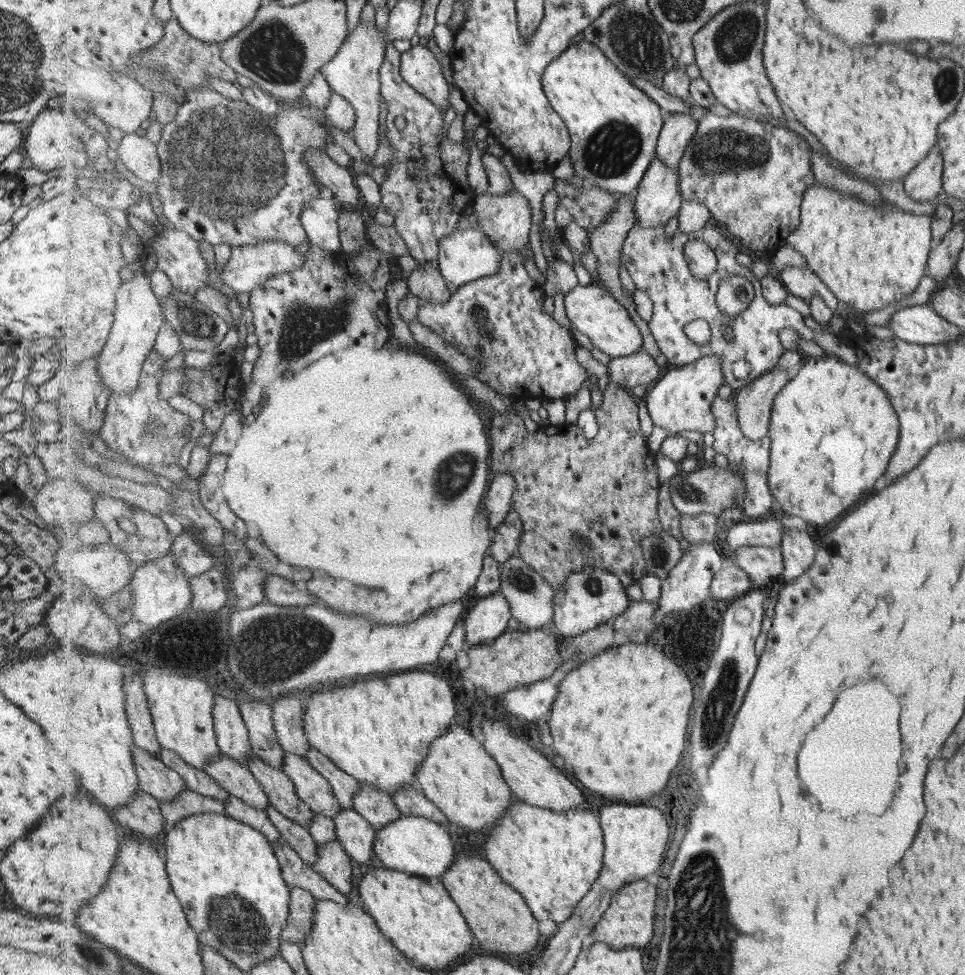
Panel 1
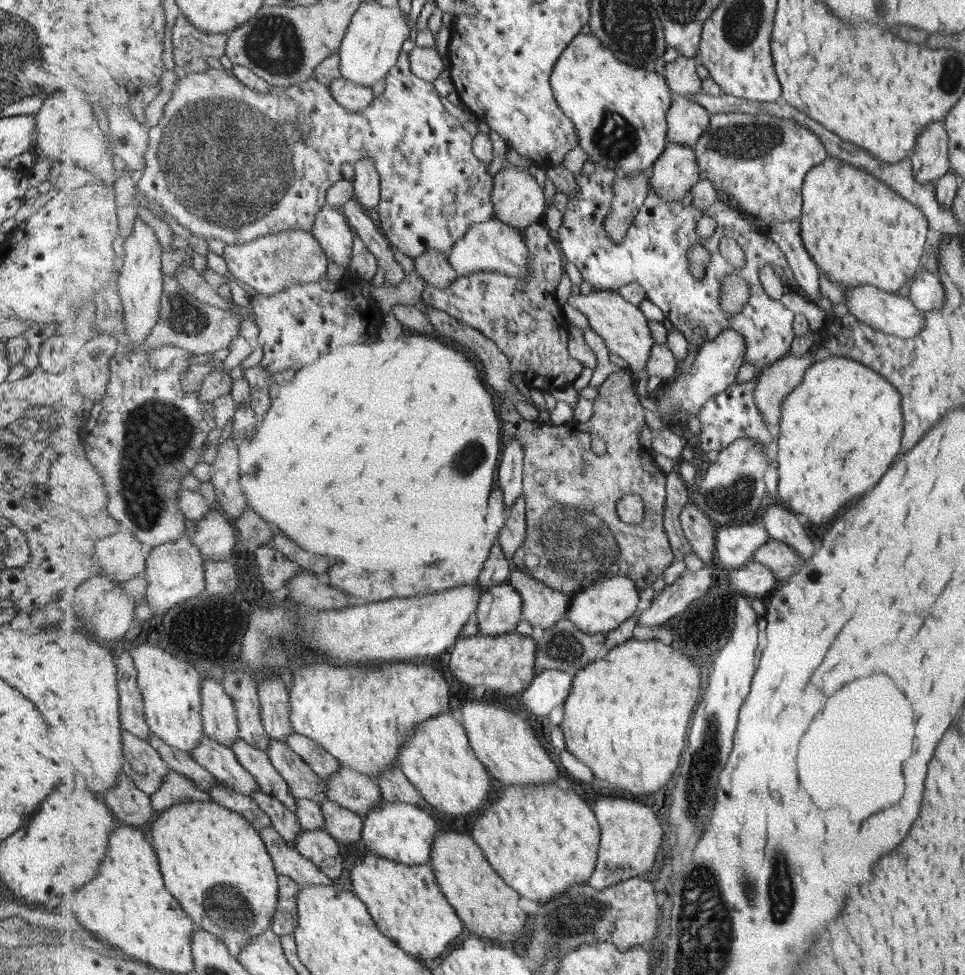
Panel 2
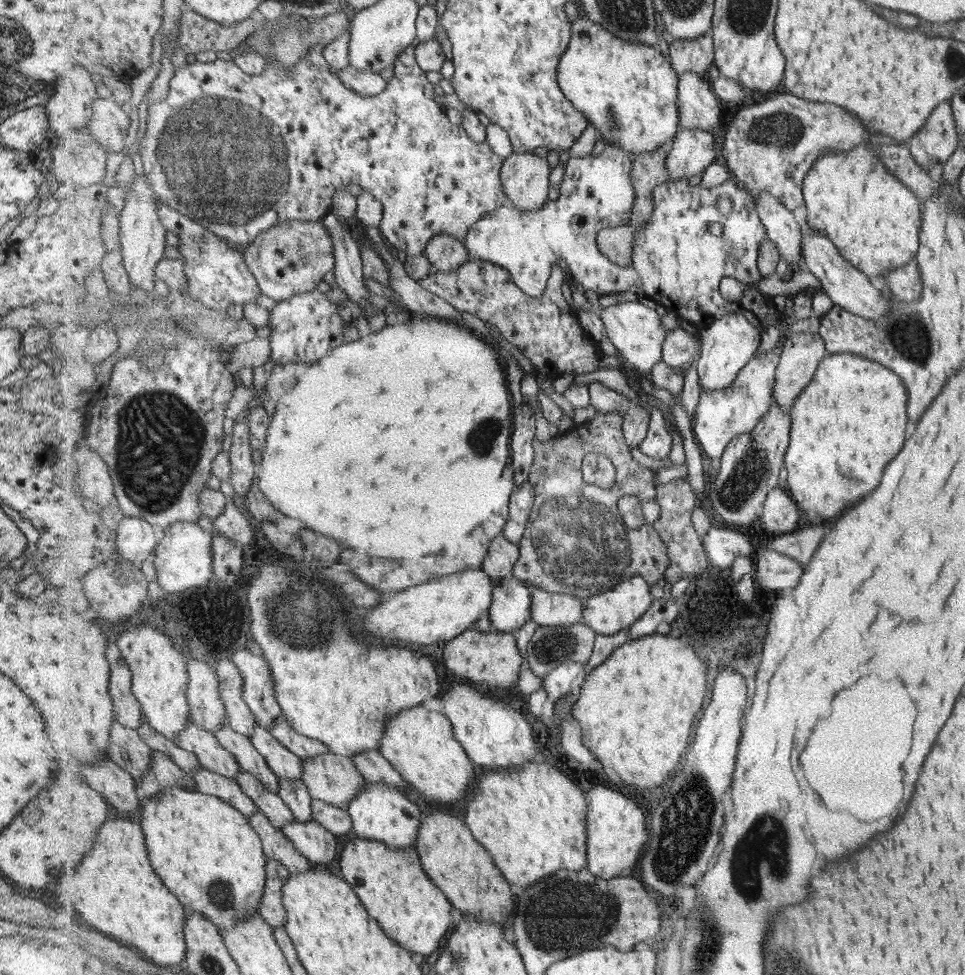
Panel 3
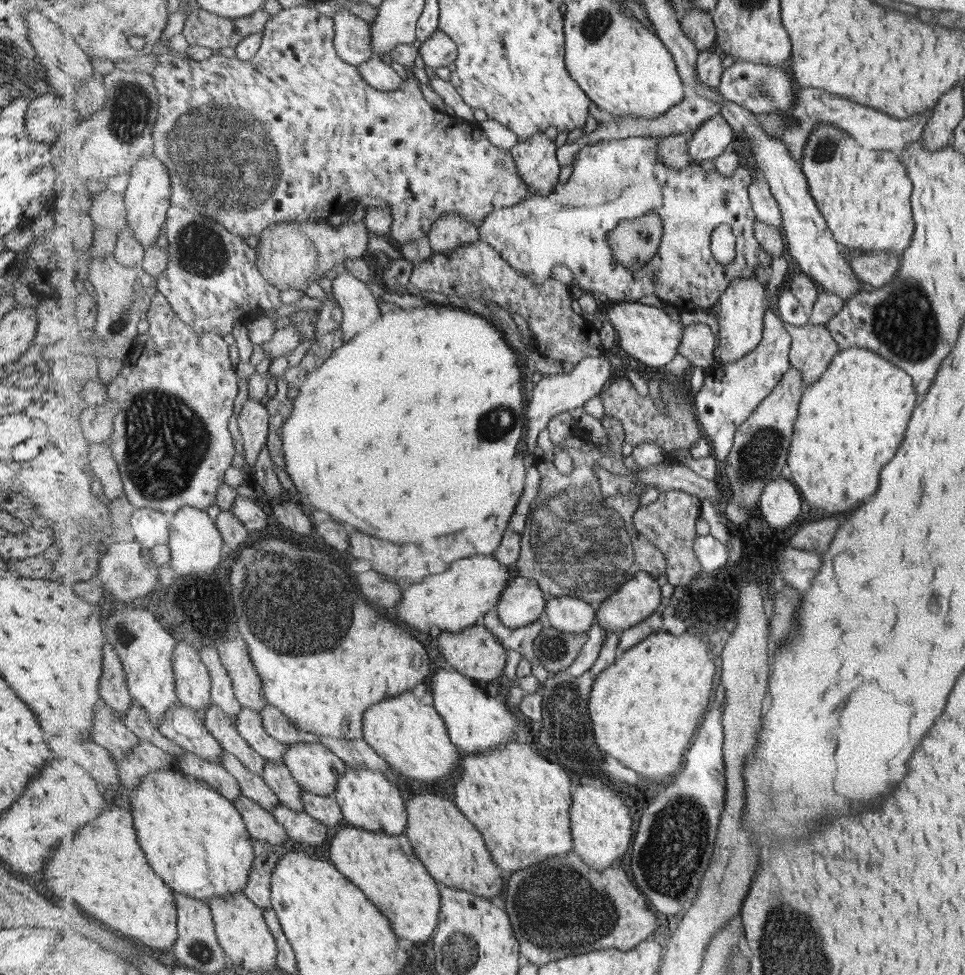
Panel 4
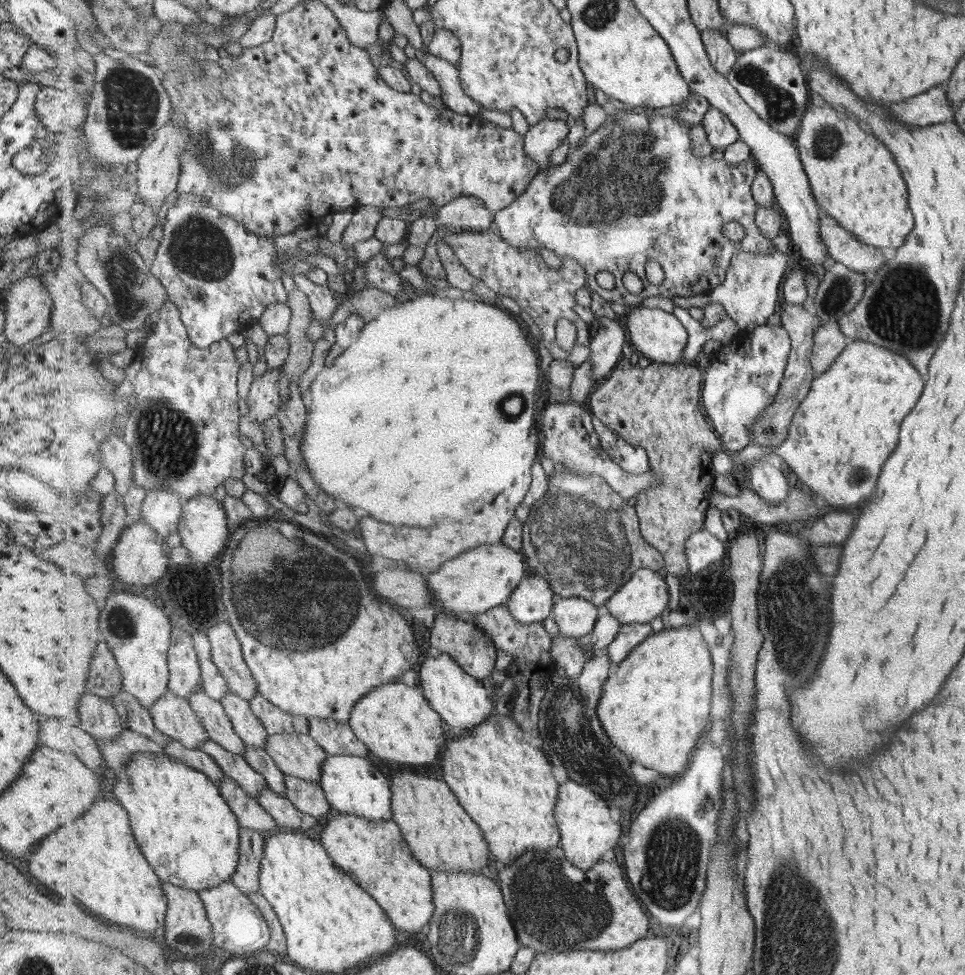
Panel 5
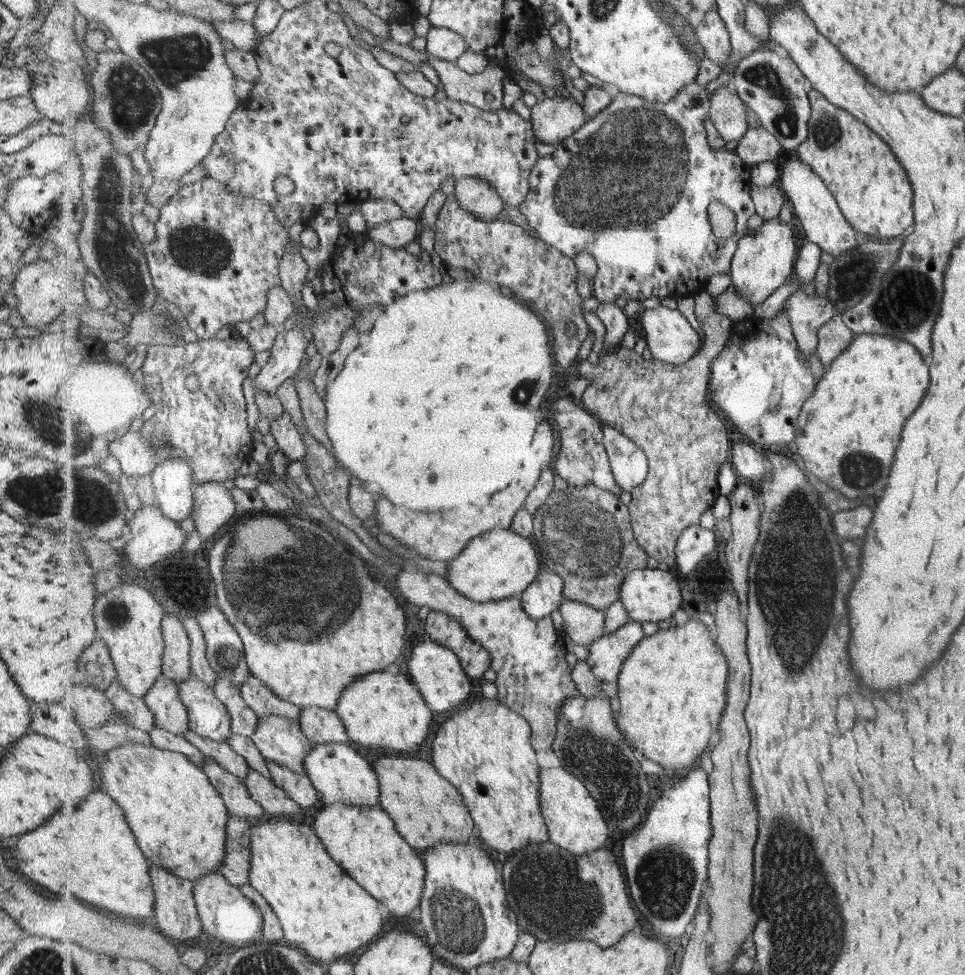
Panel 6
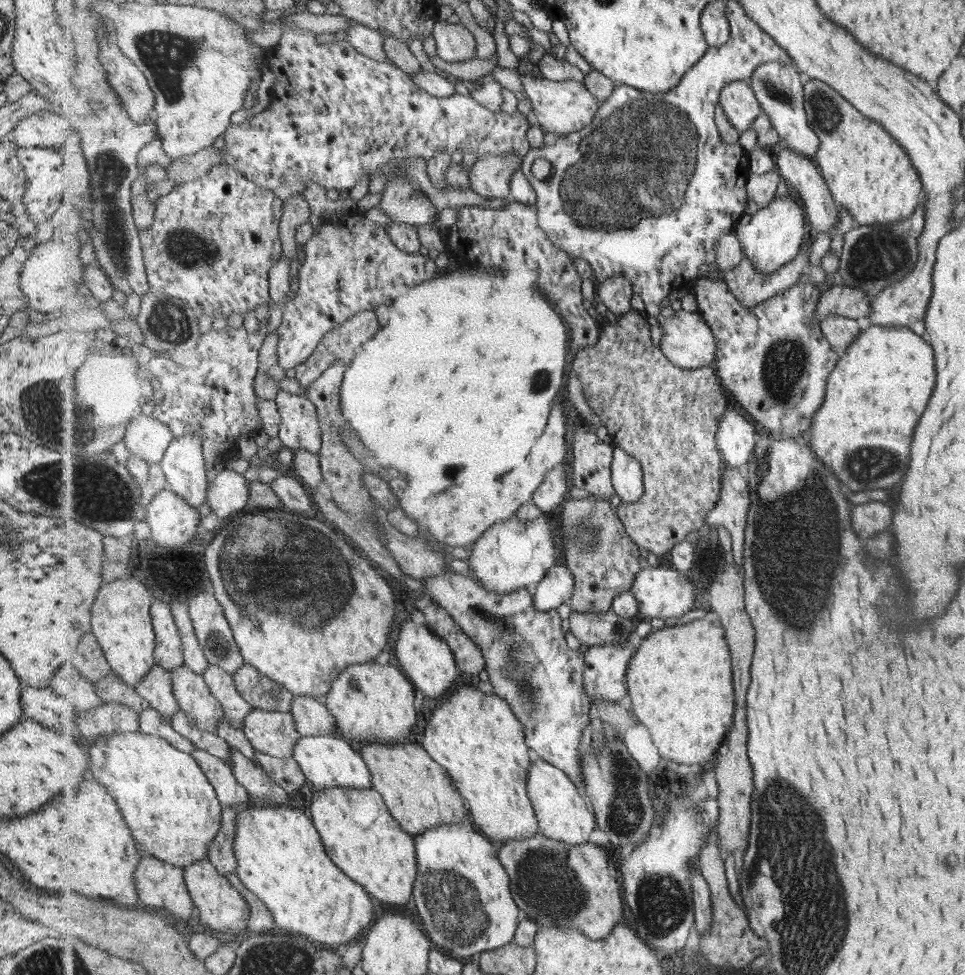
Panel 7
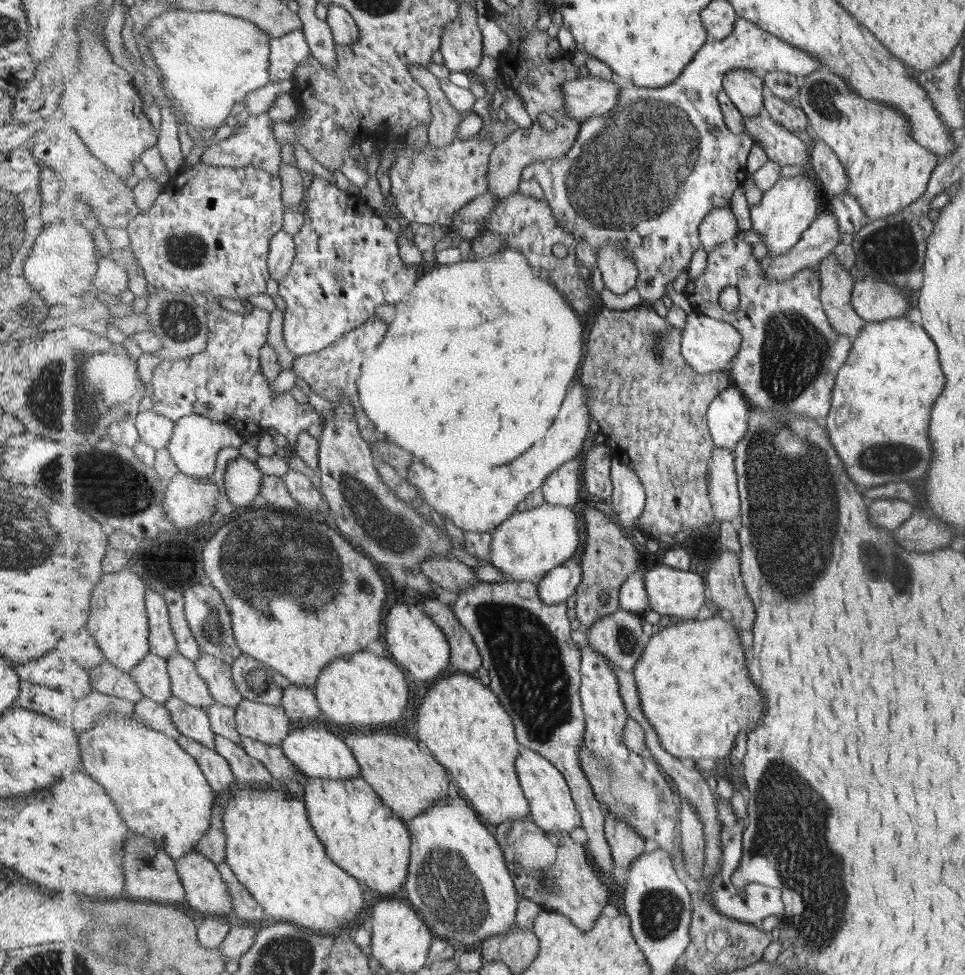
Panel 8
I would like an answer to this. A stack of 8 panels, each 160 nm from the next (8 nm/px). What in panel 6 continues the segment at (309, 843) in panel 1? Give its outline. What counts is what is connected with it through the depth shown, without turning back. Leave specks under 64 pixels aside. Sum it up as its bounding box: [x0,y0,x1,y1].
[184,730,250,780]

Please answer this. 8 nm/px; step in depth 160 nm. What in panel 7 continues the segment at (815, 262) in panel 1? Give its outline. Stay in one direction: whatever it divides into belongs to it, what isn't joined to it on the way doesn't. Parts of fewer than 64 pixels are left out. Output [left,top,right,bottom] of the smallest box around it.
[804,79,922,225]

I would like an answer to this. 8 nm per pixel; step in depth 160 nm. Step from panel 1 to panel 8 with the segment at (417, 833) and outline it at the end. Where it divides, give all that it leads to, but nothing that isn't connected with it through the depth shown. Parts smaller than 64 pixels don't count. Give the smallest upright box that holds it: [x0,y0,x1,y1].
[281,723,361,780]

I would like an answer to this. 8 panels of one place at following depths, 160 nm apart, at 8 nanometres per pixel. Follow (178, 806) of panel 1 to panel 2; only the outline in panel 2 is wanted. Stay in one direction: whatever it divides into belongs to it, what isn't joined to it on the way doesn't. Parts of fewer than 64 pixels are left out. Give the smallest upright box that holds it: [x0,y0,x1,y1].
[151,768,213,814]

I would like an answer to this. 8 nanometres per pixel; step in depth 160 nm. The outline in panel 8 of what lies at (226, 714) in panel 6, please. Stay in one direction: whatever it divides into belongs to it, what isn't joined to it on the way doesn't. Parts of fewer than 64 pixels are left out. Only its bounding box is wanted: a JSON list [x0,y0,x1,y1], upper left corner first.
[168,652,216,710]

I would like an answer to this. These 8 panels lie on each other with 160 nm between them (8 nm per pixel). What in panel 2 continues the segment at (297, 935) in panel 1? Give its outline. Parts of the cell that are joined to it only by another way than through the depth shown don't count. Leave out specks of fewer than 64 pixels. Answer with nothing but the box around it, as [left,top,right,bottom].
[273,873,302,937]

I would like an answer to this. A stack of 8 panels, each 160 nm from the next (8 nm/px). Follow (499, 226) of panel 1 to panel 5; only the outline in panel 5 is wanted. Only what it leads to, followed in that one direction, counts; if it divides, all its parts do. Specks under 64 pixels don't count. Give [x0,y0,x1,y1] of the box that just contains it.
[525,118,569,171]

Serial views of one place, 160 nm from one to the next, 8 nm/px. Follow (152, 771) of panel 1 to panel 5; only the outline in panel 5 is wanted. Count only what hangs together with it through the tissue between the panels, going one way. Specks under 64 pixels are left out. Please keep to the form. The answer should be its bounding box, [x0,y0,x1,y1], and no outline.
[78,692,126,742]

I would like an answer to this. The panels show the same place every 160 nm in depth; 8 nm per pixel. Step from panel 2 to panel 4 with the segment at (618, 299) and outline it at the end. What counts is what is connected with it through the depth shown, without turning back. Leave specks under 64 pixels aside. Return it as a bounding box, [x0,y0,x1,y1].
[604,301,685,367]

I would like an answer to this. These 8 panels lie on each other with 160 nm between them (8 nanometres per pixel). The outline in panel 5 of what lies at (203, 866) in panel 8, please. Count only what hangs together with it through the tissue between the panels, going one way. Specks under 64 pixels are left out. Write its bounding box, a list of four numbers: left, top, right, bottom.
[198,879,271,958]

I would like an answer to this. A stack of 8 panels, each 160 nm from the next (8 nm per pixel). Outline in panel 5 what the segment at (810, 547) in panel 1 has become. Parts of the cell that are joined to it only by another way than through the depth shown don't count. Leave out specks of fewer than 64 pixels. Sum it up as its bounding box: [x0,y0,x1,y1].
[750,462,796,505]

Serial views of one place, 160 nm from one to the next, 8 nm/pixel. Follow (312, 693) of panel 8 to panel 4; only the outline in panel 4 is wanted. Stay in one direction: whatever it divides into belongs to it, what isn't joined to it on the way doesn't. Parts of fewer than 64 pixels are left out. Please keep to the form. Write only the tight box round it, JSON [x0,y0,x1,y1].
[320,736,390,772]

